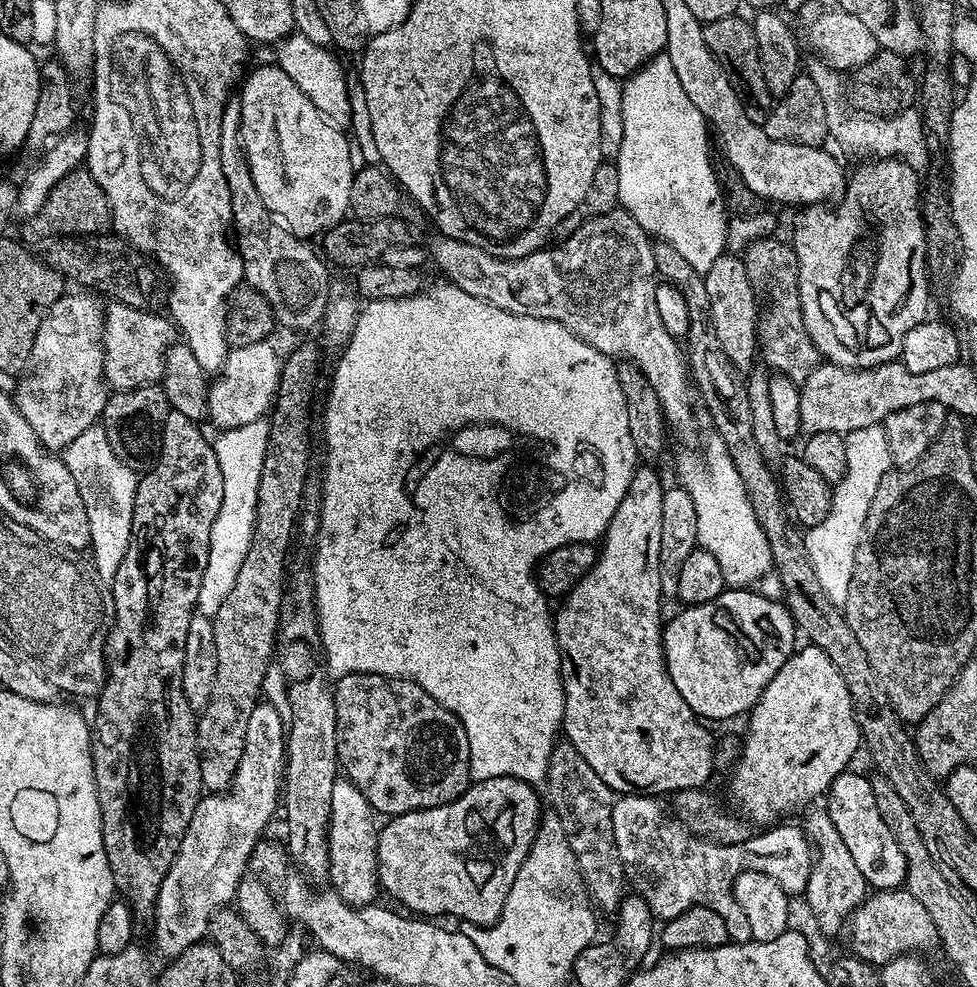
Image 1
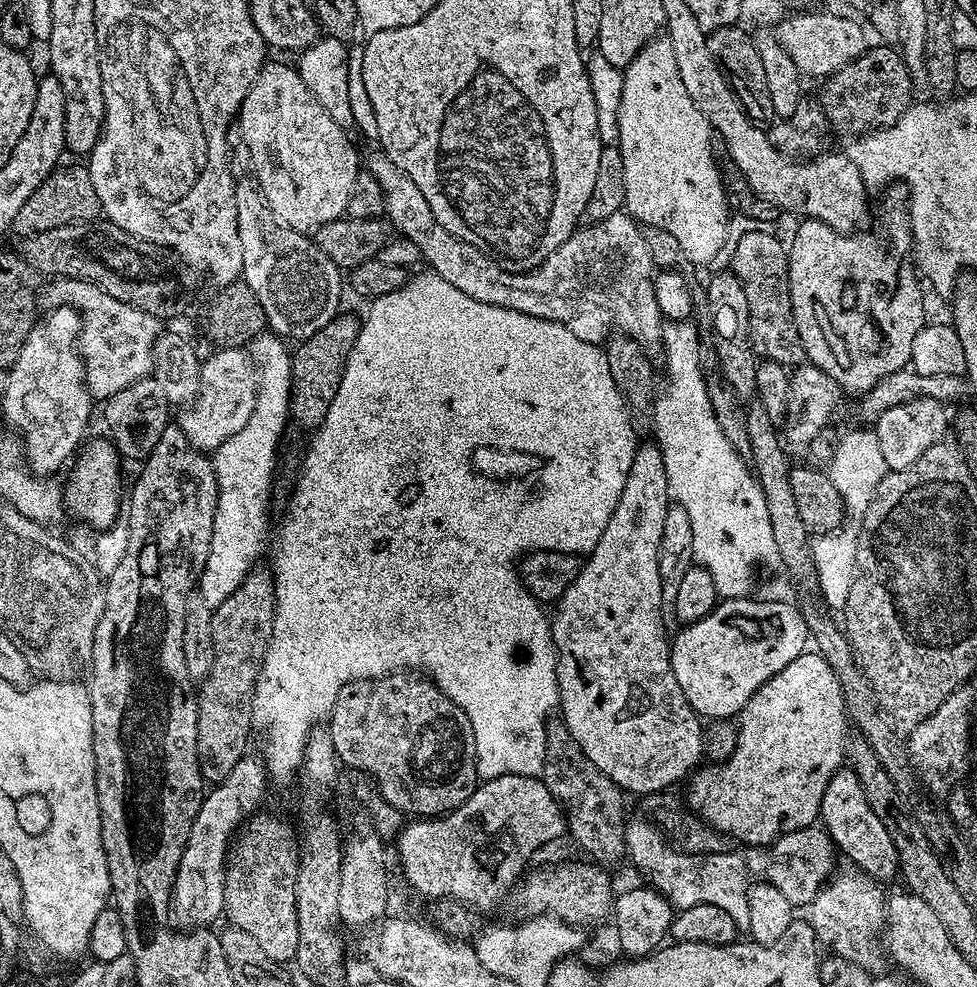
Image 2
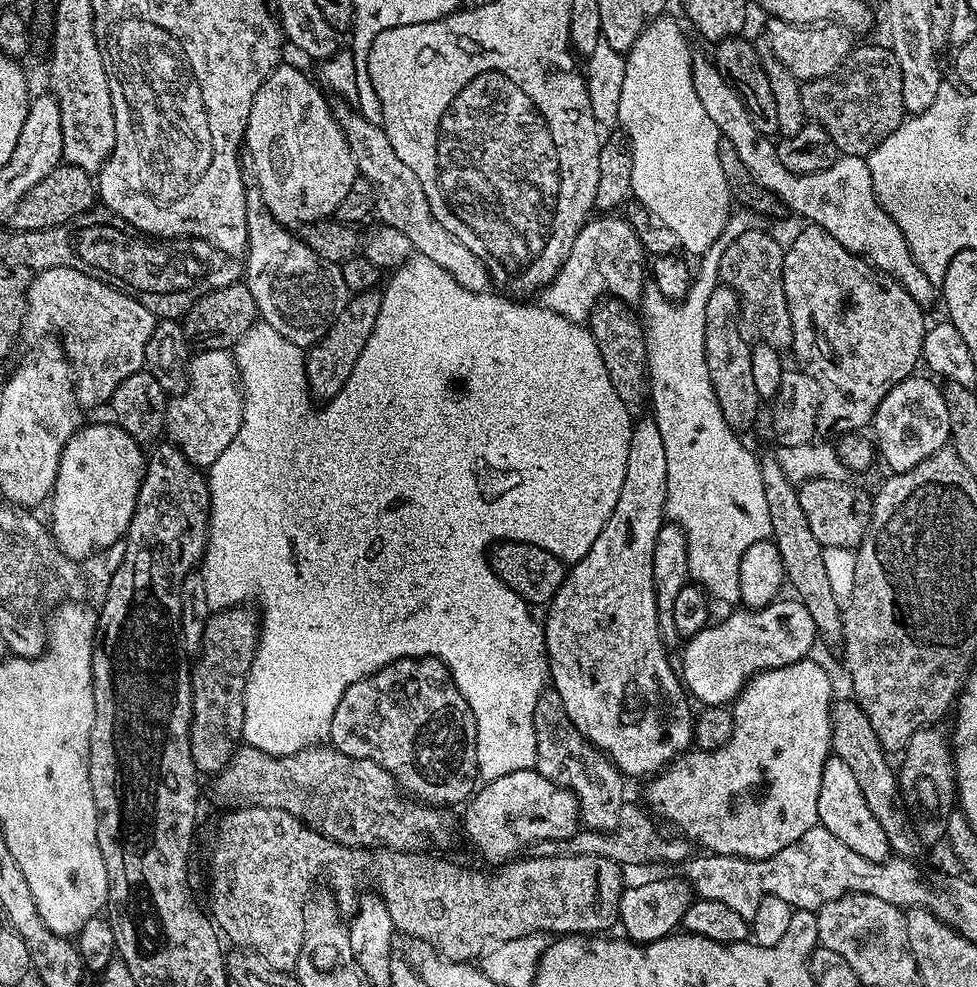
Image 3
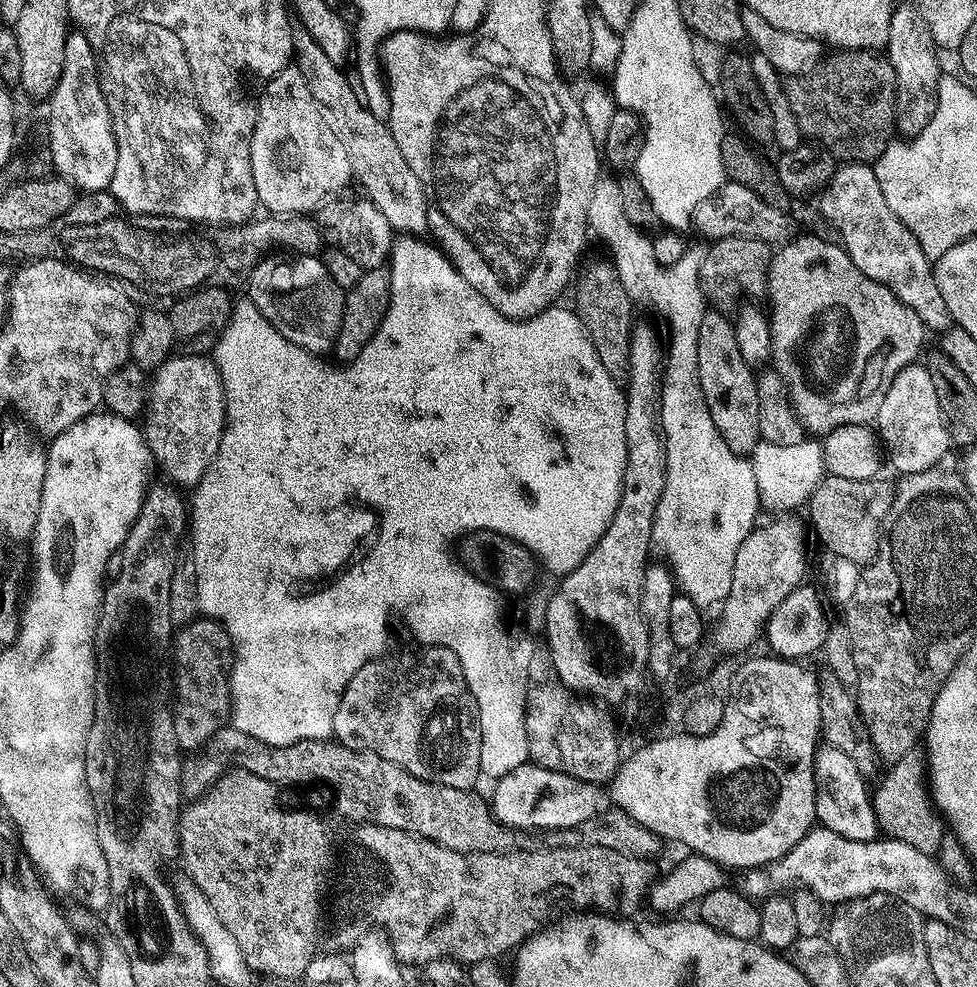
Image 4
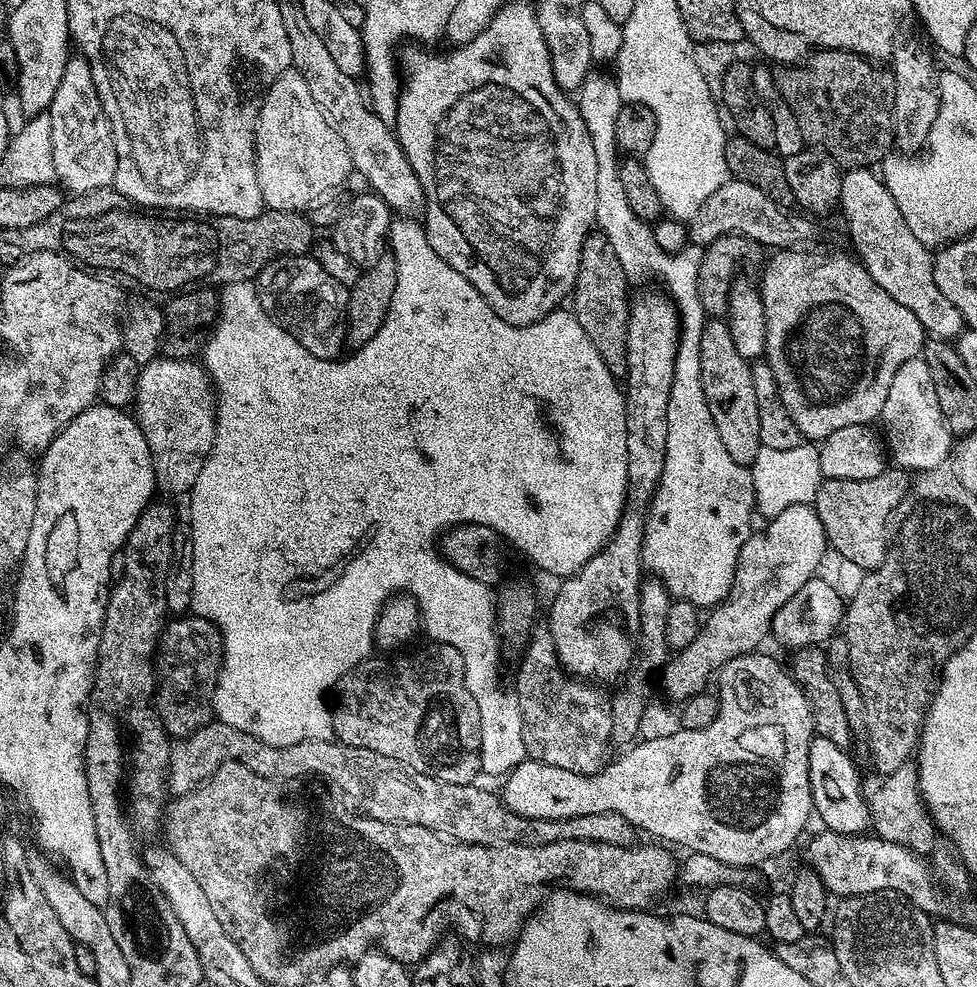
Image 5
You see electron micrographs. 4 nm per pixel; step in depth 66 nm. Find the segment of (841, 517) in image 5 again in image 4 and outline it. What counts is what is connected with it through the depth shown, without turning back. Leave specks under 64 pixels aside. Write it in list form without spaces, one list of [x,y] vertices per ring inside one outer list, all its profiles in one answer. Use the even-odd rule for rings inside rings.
[[[825,475],[806,503],[816,536],[829,548],[833,557],[861,566],[876,553],[879,522],[886,502],[886,490],[877,478],[866,481]]]

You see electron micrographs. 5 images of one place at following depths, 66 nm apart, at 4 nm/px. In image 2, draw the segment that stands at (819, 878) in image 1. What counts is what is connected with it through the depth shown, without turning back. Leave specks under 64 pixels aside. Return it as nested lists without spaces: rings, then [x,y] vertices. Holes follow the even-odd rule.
[[[859,871],[844,872],[833,875],[827,885],[807,905],[806,919],[810,925],[811,935],[821,945],[824,944],[835,955],[846,958],[858,966],[875,969],[876,952],[872,944],[879,945],[886,923],[886,900],[878,889],[877,881],[861,874]]]

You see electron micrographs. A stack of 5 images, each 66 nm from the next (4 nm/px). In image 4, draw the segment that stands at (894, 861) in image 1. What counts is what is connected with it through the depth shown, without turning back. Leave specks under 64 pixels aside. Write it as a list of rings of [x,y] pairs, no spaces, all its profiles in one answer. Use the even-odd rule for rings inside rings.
[[[829,744],[817,747],[814,760],[814,782],[816,783],[816,819],[823,827],[834,830],[834,834],[842,834],[842,838],[854,842],[877,839],[878,825],[872,809],[870,788],[864,785],[867,784],[866,778],[858,770],[858,766],[854,766],[854,762],[847,754],[842,754],[842,750]]]

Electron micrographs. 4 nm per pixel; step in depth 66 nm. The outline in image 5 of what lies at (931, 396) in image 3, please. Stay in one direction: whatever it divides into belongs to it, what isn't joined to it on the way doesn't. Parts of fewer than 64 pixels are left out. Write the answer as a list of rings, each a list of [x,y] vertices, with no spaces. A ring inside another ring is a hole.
[[[922,358],[907,360],[898,366],[898,374],[894,374],[894,382],[890,382],[890,394],[886,394],[878,420],[884,423],[882,436],[891,463],[897,468],[914,474],[929,472],[931,468],[941,467],[954,451],[954,437],[942,418],[930,366]]]

